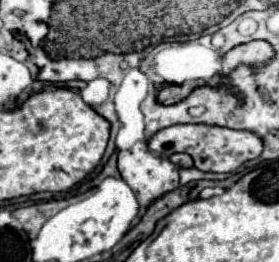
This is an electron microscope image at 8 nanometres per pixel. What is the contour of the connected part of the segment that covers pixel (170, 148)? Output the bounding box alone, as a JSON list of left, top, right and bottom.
[147,124,263,174]

